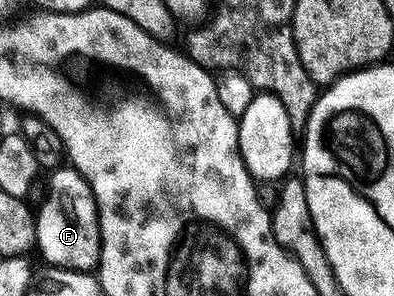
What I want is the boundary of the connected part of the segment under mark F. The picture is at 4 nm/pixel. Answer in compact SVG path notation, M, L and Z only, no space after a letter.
M71 165L51 172L48 192L36 211L35 250L53 268L91 272L100 262L100 222L90 185Z

